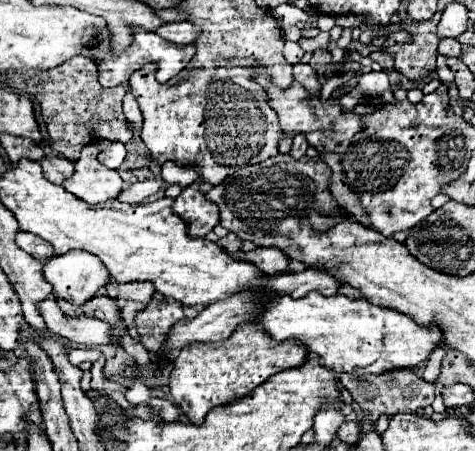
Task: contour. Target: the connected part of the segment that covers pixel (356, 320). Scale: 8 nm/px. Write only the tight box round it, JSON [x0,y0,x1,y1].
[259,293,443,375]

